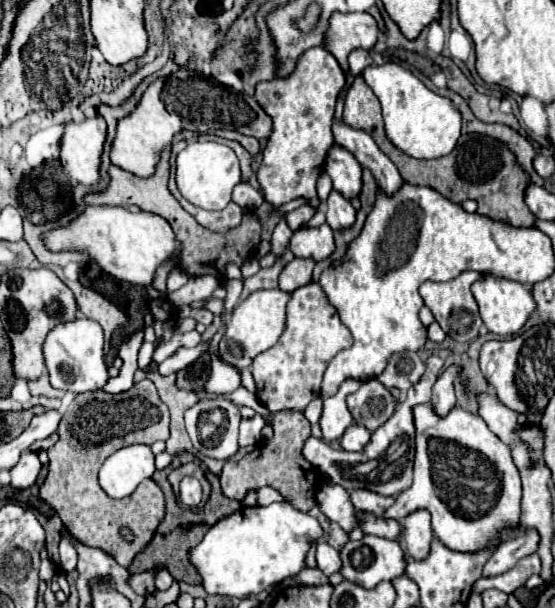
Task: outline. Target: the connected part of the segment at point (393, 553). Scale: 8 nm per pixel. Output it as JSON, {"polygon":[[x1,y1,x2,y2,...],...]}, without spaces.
{"polygon":[[365,535,361,541,349,541,341,549,341,559,343,559,343,569,341,575,365,589,375,589,381,581,393,581,405,573,405,551,397,541,383,541,381,537,375,535]]}

